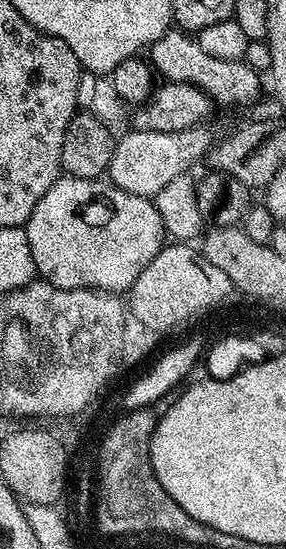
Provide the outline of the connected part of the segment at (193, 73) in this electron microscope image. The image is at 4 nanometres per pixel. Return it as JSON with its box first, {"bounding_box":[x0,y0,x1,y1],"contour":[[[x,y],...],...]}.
{"bounding_box":[148,29,264,104],"contour":[[[181,29],[165,31],[148,48],[148,63],[163,80],[172,83],[191,83],[215,104],[218,103],[254,103],[258,94],[264,91],[264,79],[259,72],[253,71],[245,61],[219,61],[208,57],[200,49],[197,38],[191,37]]]}

